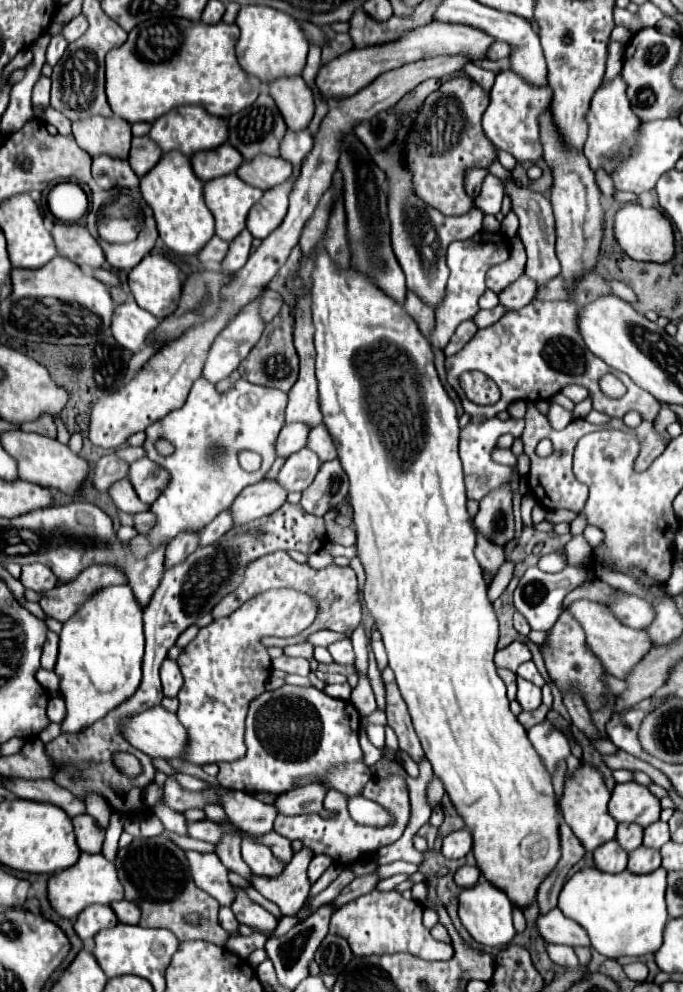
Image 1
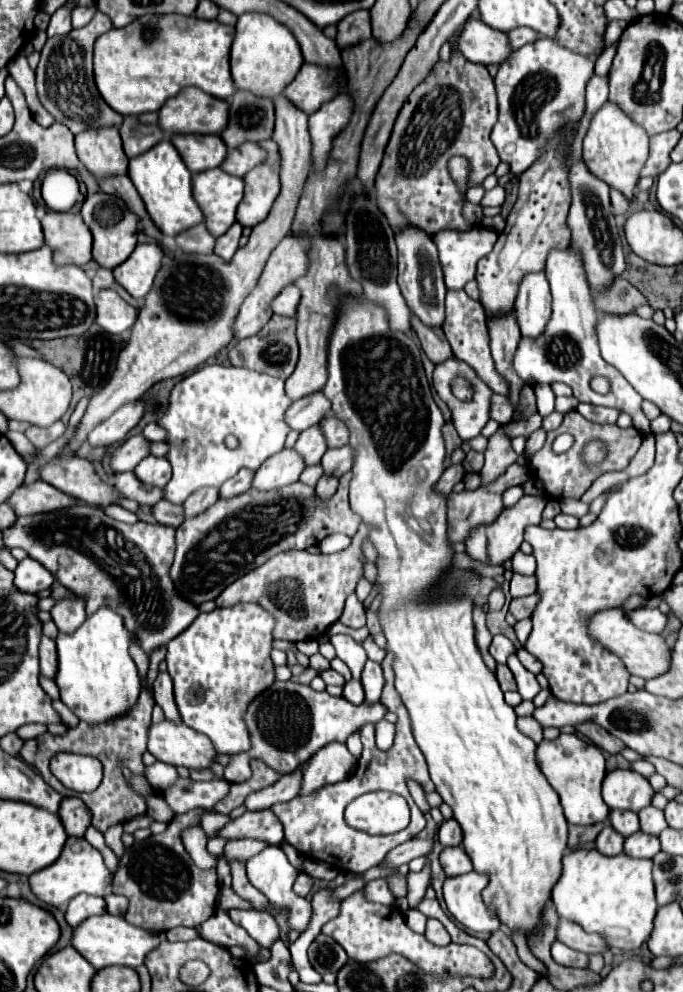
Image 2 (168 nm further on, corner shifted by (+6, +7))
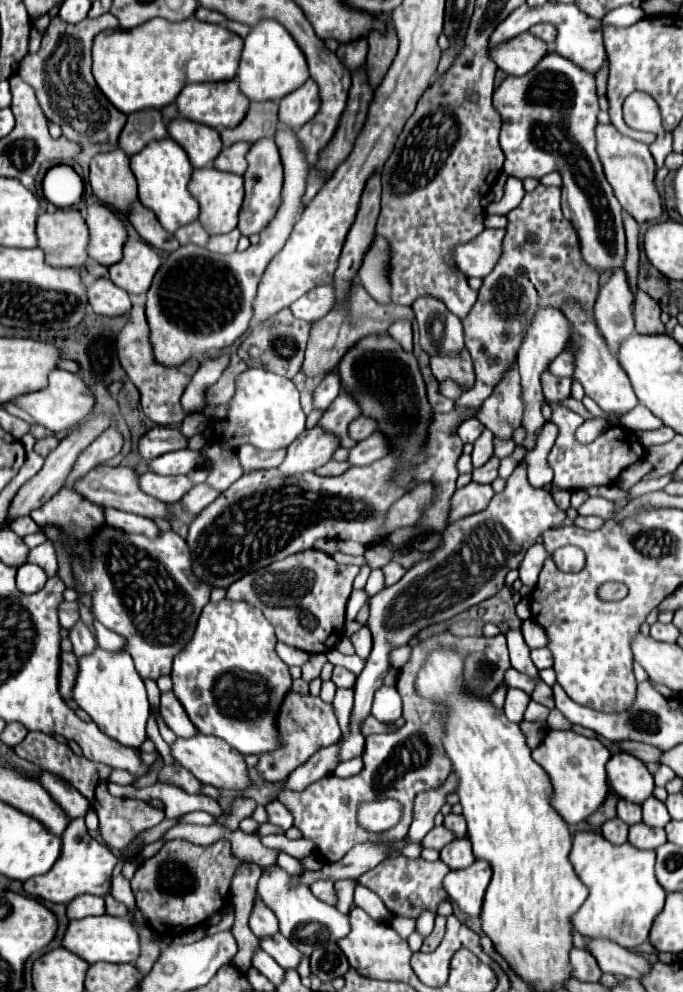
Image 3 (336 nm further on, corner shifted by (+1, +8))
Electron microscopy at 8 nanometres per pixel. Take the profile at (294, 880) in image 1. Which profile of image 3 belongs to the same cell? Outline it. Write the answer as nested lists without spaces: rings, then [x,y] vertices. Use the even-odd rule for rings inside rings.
[[[317,881],[311,885],[311,891],[317,899],[321,899],[323,903],[327,905],[337,905],[337,895],[335,895],[335,889],[333,889],[333,883],[329,881]]]

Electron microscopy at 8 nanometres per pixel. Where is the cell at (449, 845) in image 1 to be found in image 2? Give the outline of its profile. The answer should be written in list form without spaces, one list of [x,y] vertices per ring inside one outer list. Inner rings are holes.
[[[444,820],[440,824],[438,838],[440,838],[440,844],[444,848],[448,848],[448,846],[460,846],[462,844],[462,828],[460,828],[460,824],[456,820]]]

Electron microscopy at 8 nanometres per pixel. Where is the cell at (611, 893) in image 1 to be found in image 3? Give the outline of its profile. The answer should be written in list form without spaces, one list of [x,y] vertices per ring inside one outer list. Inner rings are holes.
[[[599,831],[573,835],[571,863],[587,885],[589,897],[573,915],[573,927],[585,937],[605,937],[625,949],[635,949],[649,937],[653,919],[665,903],[665,891],[655,879],[655,851],[637,849],[631,843],[613,845]]]

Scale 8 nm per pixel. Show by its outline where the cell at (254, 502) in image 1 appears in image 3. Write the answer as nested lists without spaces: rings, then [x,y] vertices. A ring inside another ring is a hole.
[[[315,425],[313,429],[303,431],[289,447],[287,457],[279,465],[283,475],[303,473],[303,471],[315,471],[327,461],[331,461],[333,453],[341,447],[337,435],[321,429]]]

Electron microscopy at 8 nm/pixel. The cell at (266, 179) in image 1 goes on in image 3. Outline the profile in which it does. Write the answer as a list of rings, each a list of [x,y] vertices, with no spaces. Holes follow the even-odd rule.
[[[235,143],[231,147],[225,147],[221,151],[221,155],[217,155],[217,161],[213,163],[219,171],[229,171],[235,175],[243,175],[247,169],[247,151],[249,151],[249,143]]]

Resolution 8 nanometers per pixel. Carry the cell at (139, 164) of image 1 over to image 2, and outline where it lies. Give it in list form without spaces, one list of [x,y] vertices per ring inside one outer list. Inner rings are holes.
[[[132,116],[124,118],[120,126],[120,134],[124,142],[124,152],[128,158],[144,154],[146,150],[150,150],[154,144],[158,144],[164,138],[164,132],[160,132],[156,124],[140,124]]]

